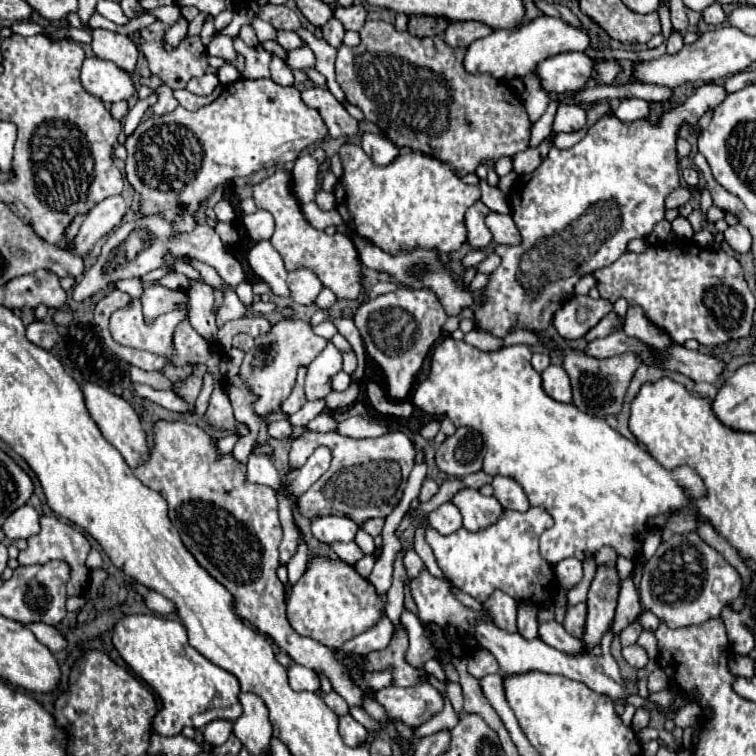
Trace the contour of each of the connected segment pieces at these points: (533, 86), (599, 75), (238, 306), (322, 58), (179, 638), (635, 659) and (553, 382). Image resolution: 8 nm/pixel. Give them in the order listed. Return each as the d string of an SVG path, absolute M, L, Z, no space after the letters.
M537 16L531 22L521 24L515 30L495 30L493 34L479 38L477 42L473 42L467 48L463 66L467 72L471 74L491 74L497 80L511 80L511 78L523 78L525 82L525 91L522 94L523 105L527 114L529 114L529 122L537 122L541 118L541 114L545 112L547 104L549 104L549 94L543 92L539 80L535 78L535 66L555 54L561 52L583 52L589 46L589 34L577 26L571 26L567 22L563 22L561 18L551 18L551 16Z
M607 60L593 62L593 78L599 84L611 86L611 84L615 84L619 74L621 74L621 66L619 66L617 60L611 60L611 62L607 62Z
M227 290L225 292L225 300L217 312L217 324L223 326L227 320L233 320L233 316L239 316L239 318L245 318L247 316L247 306L237 298L237 294L233 290Z
M301 28L301 30L297 30L297 34L307 42L307 46L315 52L315 56L317 56L317 64L315 64L315 70L322 74L327 78L327 88L329 88L329 92L345 106L345 110L353 116L353 118L357 118L357 120L363 120L363 114L361 114L361 110L359 108L355 108L355 106L351 106L347 100L345 100L345 94L343 94L343 90L339 88L339 84L335 82L335 68L333 68L333 64L335 64L335 56L337 56L337 48L333 48L333 46L329 46L329 42L325 42L325 40L317 40L309 30L305 30L305 28Z
M154 613L123 616L113 628L113 646L125 664L161 698L161 710L153 718L155 734L175 736L185 726L203 728L213 720L237 720L241 716L237 678L191 648L187 630L179 620L165 620Z
M638 644L623 647L622 656L632 667L644 668L648 662L646 651Z
M547 366L541 374L543 378L543 390L547 392L547 396L551 396L557 402L571 402L571 384L569 384L569 376L563 370L563 366Z

